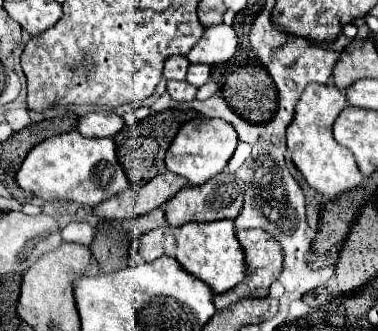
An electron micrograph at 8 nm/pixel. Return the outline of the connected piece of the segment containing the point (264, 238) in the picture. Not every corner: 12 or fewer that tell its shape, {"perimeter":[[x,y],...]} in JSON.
{"perimeter":[[263,229],[237,231],[245,279],[213,297],[215,309],[267,297],[281,245]]}

